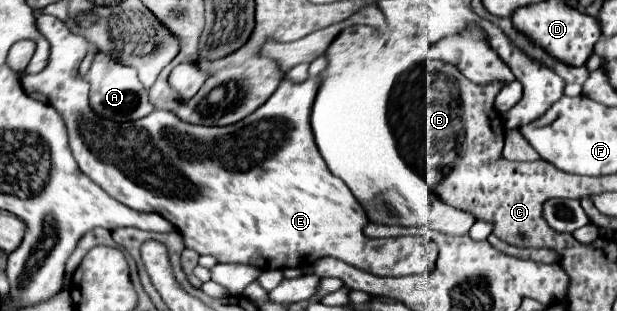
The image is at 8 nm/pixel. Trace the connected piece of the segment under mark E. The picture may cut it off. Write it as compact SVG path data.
M39 16L37 28L51 44L51 58L43 72L23 78L23 90L35 100L51 104L63 116L69 132L69 144L81 172L85 172L97 186L121 204L133 210L165 216L177 226L187 248L193 248L197 254L209 254L221 264L243 264L251 258L249 262L261 270L305 268L325 256L339 258L377 276L407 276L433 270L437 248L433 244L427 248L421 236L373 240L363 234L363 208L345 182L331 174L313 138L311 108L319 86L317 78L307 78L299 84L285 78L259 110L241 122L223 128L195 126L179 120L167 110L155 110L141 120L117 124L99 118L89 108L89 84L79 78L77 72L89 48L87 40L69 32L55 16Z

